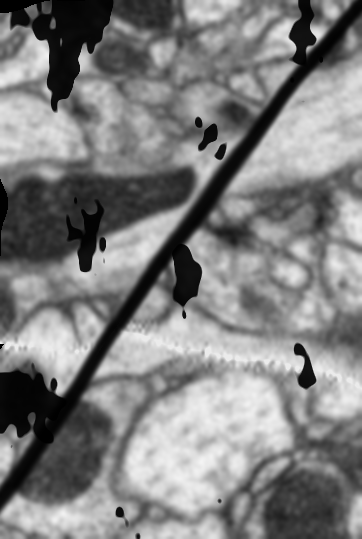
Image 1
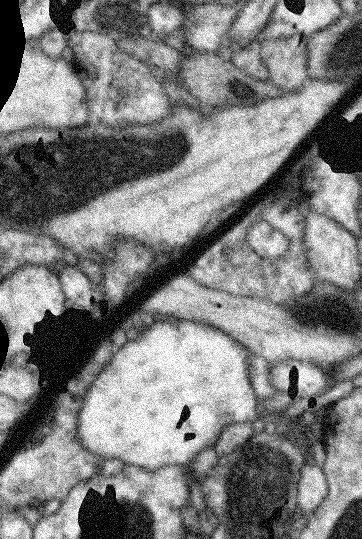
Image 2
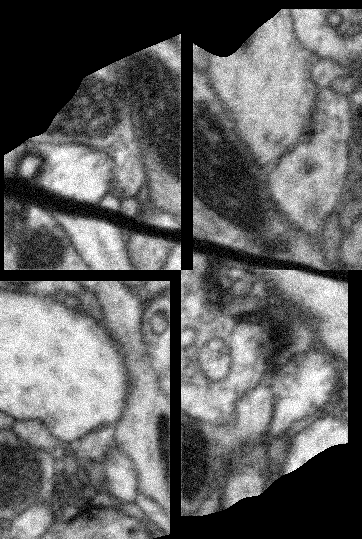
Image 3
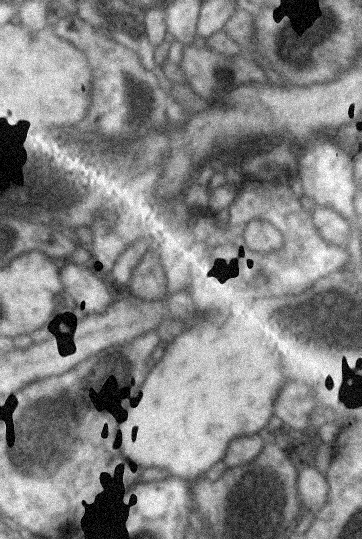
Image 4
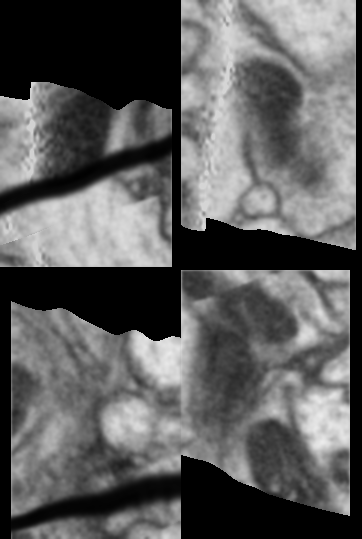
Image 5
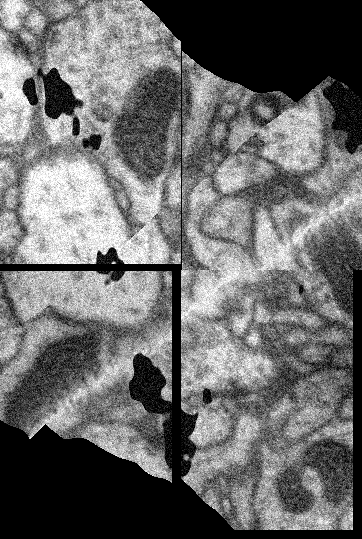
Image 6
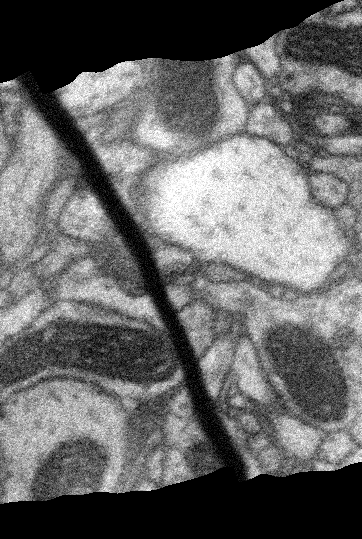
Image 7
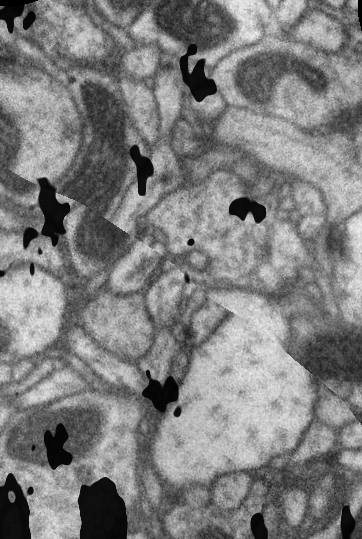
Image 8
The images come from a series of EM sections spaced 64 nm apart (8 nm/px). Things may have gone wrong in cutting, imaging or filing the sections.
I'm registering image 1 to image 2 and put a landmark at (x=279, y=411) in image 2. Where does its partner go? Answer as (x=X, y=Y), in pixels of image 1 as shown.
(x=322, y=438)

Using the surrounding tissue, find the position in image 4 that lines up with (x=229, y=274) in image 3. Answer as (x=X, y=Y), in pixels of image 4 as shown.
(x=200, y=191)

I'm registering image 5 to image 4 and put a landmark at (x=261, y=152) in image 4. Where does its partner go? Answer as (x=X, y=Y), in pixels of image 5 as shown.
(x=97, y=483)

